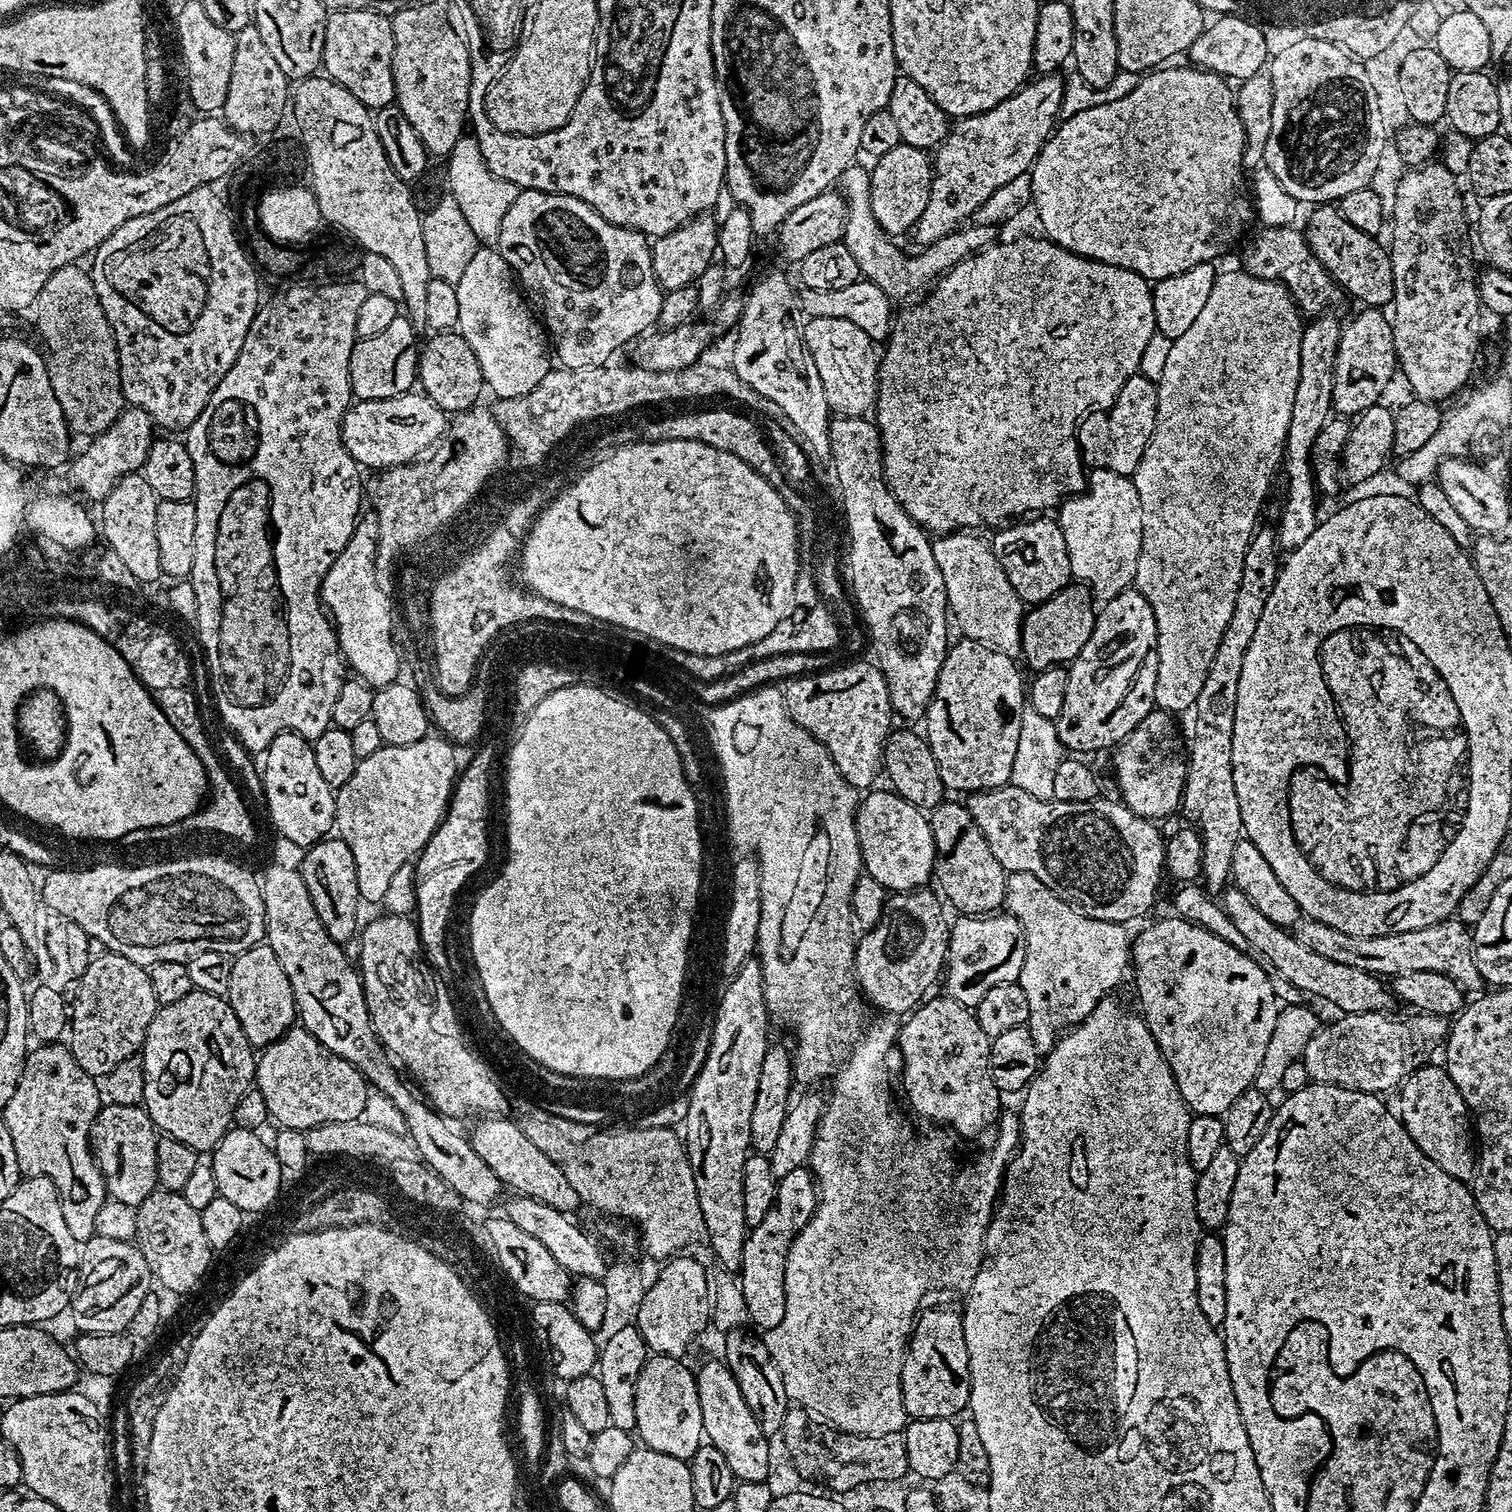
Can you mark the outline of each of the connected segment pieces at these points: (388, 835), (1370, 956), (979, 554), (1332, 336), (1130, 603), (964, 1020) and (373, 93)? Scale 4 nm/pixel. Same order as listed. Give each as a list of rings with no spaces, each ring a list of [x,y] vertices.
[[[429,734],[406,746],[389,744],[380,747],[368,757],[357,759],[354,774],[344,784],[339,785],[338,828],[344,831],[341,832],[343,839],[348,841],[350,854],[354,854],[354,866],[358,870],[358,894],[365,905],[379,905],[383,901],[394,873],[403,864],[420,855],[448,811],[458,779],[458,748],[451,740],[435,735]]]
[[[1301,918],[1292,925],[1290,931],[1302,946],[1321,958],[1338,962],[1341,966],[1366,970],[1366,974],[1371,976],[1391,978],[1414,974],[1414,970],[1434,970],[1434,974],[1446,974],[1448,978],[1454,978],[1454,982],[1465,990],[1481,987],[1482,984],[1478,966],[1474,966],[1472,928],[1458,918],[1445,918],[1422,926],[1422,930],[1402,930],[1377,936],[1345,934],[1342,930],[1334,930],[1334,926],[1326,926],[1326,922]]]
[[[957,530],[939,535],[932,549],[942,571],[949,617],[955,631],[957,628],[963,639],[985,643],[1000,653],[1017,657],[1021,653],[1021,626],[1026,606],[1011,586],[989,541],[974,535],[973,531]]]
[[[1320,316],[1317,320],[1312,320],[1303,325],[1304,333],[1300,343],[1300,373],[1298,374],[1298,386],[1294,390],[1294,406],[1290,410],[1290,426],[1286,430],[1284,439],[1284,455],[1282,457],[1282,472],[1284,468],[1284,505],[1280,508],[1280,517],[1274,523],[1274,531],[1279,547],[1284,550],[1291,550],[1302,546],[1310,534],[1314,534],[1318,523],[1316,516],[1316,496],[1318,489],[1312,474],[1311,456],[1312,447],[1322,430],[1326,426],[1332,411],[1332,391],[1334,390],[1334,366],[1336,355],[1338,354],[1338,342],[1342,331],[1342,320],[1336,316]]]
[[[1135,586],[1122,590],[1099,605],[1092,633],[1090,638],[1086,638],[1086,646],[1082,646],[1082,650],[1078,650],[1076,657],[1067,665],[1066,696],[1062,698],[1062,708],[1055,718],[1057,737],[1069,753],[1100,752],[1103,744],[1108,750],[1115,749],[1128,737],[1130,730],[1134,730],[1134,726],[1146,718],[1146,714],[1154,711],[1154,690],[1158,678],[1156,634],[1154,612]]]
[[[947,994],[933,995],[925,999],[898,1028],[898,1052],[904,1063],[904,1096],[908,1104],[920,1116],[928,1120],[941,1120],[953,1128],[957,1137],[976,1136],[988,1128],[1000,1112],[1002,1093],[994,1086],[988,1069],[988,1045],[990,1038],[978,1026],[976,1014],[965,1004],[959,1004]]]
[[[369,9],[333,12],[326,22],[326,42],[324,43],[322,68],[331,80],[338,82],[346,90],[350,90],[350,94],[354,94],[354,98],[358,98],[358,102],[362,102],[369,110],[379,110],[389,107],[396,99],[396,87],[392,73],[392,59],[395,49],[394,30],[389,17]]]

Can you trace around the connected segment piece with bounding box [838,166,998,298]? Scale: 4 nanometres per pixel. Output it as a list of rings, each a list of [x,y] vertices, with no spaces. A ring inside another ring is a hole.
[[[853,166],[841,173],[838,192],[846,209],[842,242],[846,246],[846,250],[850,250],[850,254],[854,254],[861,277],[876,283],[884,292],[893,297],[908,296],[911,292],[922,291],[921,293],[923,293],[933,281],[943,276],[949,268],[953,268],[959,260],[971,255],[973,250],[984,248],[987,244],[997,243],[997,226],[972,224],[971,226],[957,227],[956,231],[938,238],[938,242],[921,247],[917,256],[907,256],[896,245],[897,241],[884,232],[882,226],[878,226],[870,206],[871,185],[872,178],[867,167]]]

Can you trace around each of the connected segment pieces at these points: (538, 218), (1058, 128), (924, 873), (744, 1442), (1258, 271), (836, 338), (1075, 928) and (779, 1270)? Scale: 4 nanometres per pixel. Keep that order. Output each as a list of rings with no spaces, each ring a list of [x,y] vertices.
[[[524,190],[517,195],[514,206],[506,210],[506,218],[502,218],[502,230],[498,241],[498,251],[502,258],[512,267],[512,271],[526,297],[529,305],[538,313],[538,319],[546,333],[547,339],[556,343],[556,356],[572,368],[573,373],[585,372],[588,368],[603,368],[609,363],[608,360],[623,344],[631,345],[637,338],[645,335],[657,323],[659,311],[662,310],[662,302],[665,289],[656,281],[656,275],[652,269],[652,245],[649,237],[642,232],[635,232],[632,228],[623,228],[617,224],[611,224],[601,218],[592,208],[587,208],[573,196],[559,196],[556,192],[539,192],[538,190]]]
[[[1161,66],[1155,70],[1149,71],[1147,74],[1141,75],[1138,86],[1135,86],[1134,90],[1126,94],[1124,98],[1118,99],[1118,101],[1106,102],[1104,105],[1091,106],[1089,109],[1082,110],[1080,113],[1076,113],[1073,116],[1061,119],[1059,123],[1055,125],[1054,131],[1048,140],[1042,147],[1040,147],[1040,153],[1036,155],[1036,160],[1033,162],[1030,169],[1030,175],[1032,177],[1032,204],[1034,209],[1036,208],[1036,216],[1040,219],[1040,224],[1044,227],[1043,235],[1047,239],[1052,240],[1058,246],[1062,246],[1066,250],[1070,250],[1074,254],[1079,256],[1088,256],[1091,260],[1101,260],[1107,264],[1113,264],[1114,266],[1122,266],[1126,270],[1134,270],[1137,274],[1144,277],[1149,282],[1155,282],[1162,278],[1170,278],[1174,274],[1180,274],[1182,270],[1190,270],[1190,266],[1198,266],[1199,264],[1207,264],[1215,261],[1215,256],[1220,256],[1244,231],[1248,228],[1248,223],[1254,220],[1254,200],[1250,195],[1250,184],[1246,179],[1246,169],[1244,167],[1244,145],[1246,143],[1246,137],[1244,134],[1244,127],[1240,121],[1240,111],[1236,109],[1236,97],[1234,95],[1234,88],[1231,83],[1225,77],[1219,76],[1214,72],[1208,72],[1205,68],[1197,68],[1195,66],[1187,66],[1188,68],[1168,68],[1172,66]]]
[[[872,790],[868,796],[859,801],[856,810],[856,833],[860,857],[864,863],[863,871],[874,877],[889,893],[914,892],[925,887],[927,880],[931,881],[936,866],[936,851],[934,850],[934,836],[929,817],[921,809],[906,802],[891,790],[876,792]]]
[[[720,1358],[708,1360],[700,1369],[695,1369],[694,1375],[707,1443],[718,1446],[737,1481],[765,1483],[769,1479],[768,1470],[772,1466],[772,1454],[768,1450],[770,1440],[765,1436],[762,1426],[758,1426],[758,1418],[750,1414],[750,1406],[746,1406],[746,1398],[742,1398],[738,1382],[734,1382],[727,1364]]]
[[[1264,226],[1259,230],[1261,232],[1244,248],[1243,271],[1260,280],[1283,284],[1297,302],[1303,302],[1307,296],[1312,296],[1315,292],[1324,296],[1334,288],[1332,277],[1310,250],[1305,233],[1301,229],[1299,232],[1296,226]]]
[[[844,318],[809,319],[802,335],[808,359],[818,366],[829,409],[840,418],[860,418],[871,413],[878,399],[878,348],[874,341],[861,327]]]
[[[1008,873],[1004,902],[1007,911],[1018,918],[1026,938],[1026,958],[1022,962],[1022,974],[1018,981],[1022,990],[1026,990],[1026,1002],[1030,1002],[1026,1027],[1034,1038],[1037,1053],[1047,1054],[1066,1030],[1080,1024],[1090,1013],[1097,1011],[1101,1007],[1100,999],[1119,986],[1124,971],[1127,973],[1130,968],[1133,937],[1128,936],[1129,929],[1123,924],[1086,918],[1086,914],[1062,902],[1062,898],[1058,898],[1045,884],[1038,882],[1034,874]]]
[[[802,1167],[776,1181],[776,1197],[770,1210],[766,1210],[766,1218],[762,1218],[758,1226],[748,1229],[748,1237],[742,1246],[738,1281],[750,1321],[753,1325],[757,1324],[760,1330],[778,1326],[778,1322],[782,1322],[782,1314],[786,1314],[786,1258],[794,1238],[812,1217],[815,1209],[816,1181],[811,1171]]]

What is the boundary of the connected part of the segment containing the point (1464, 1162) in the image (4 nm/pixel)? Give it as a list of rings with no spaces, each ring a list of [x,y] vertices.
[[[1421,1066],[1411,1072],[1399,1085],[1400,1108],[1398,1115],[1404,1124],[1406,1134],[1414,1138],[1414,1146],[1434,1162],[1434,1166],[1442,1166],[1446,1174],[1465,1182],[1471,1181],[1476,1174],[1477,1153],[1472,1152],[1472,1136],[1474,1140],[1474,1124],[1462,1094],[1458,1094],[1458,1086],[1443,1068]]]

